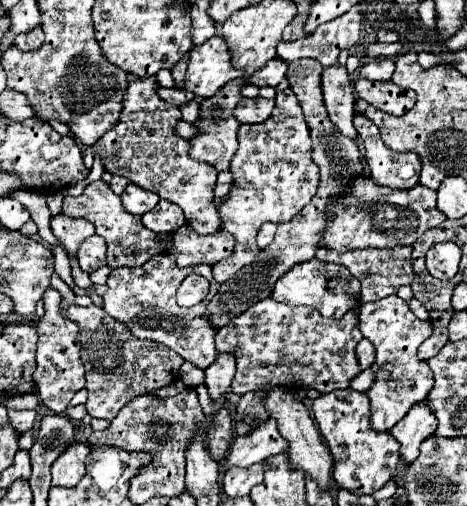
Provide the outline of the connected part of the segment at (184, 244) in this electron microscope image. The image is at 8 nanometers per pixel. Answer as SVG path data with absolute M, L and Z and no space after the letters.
M188 225L180 227L174 235L170 255L176 257L178 267L214 265L234 251L234 237L228 231L216 231L216 235L196 235Z

